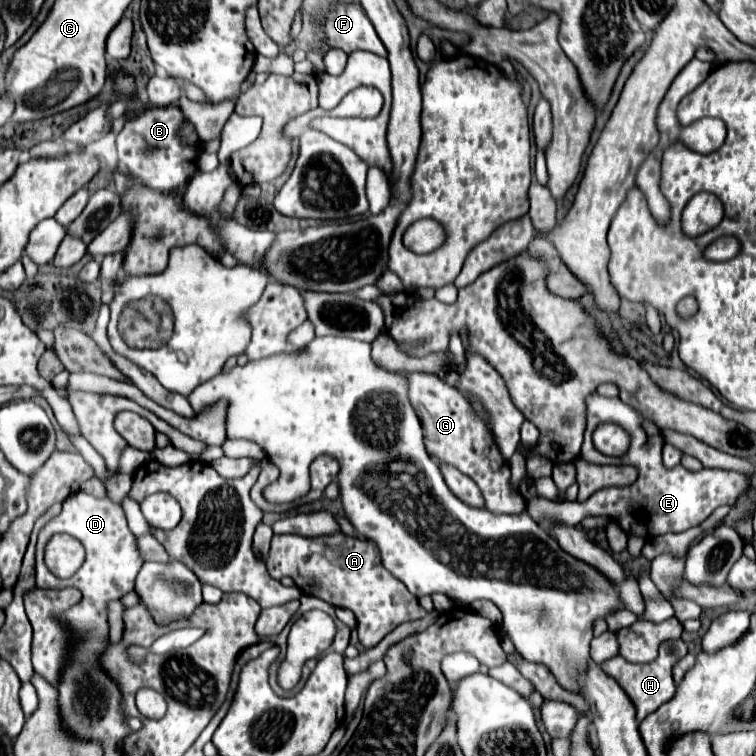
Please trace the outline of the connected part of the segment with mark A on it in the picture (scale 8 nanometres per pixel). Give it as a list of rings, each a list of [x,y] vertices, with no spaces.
[[[334,532],[328,536],[316,536],[316,538],[304,538],[298,534],[282,534],[282,536],[272,538],[270,560],[266,562],[266,566],[268,566],[270,576],[274,576],[276,580],[280,580],[282,576],[290,576],[304,594],[322,598],[322,600],[330,602],[332,606],[352,610],[356,616],[356,622],[358,622],[358,626],[356,626],[358,638],[360,638],[364,648],[372,648],[374,644],[378,644],[398,624],[418,620],[418,618],[424,618],[428,614],[420,606],[418,598],[414,598],[402,582],[398,582],[394,576],[390,576],[390,572],[386,572],[386,568],[382,566],[378,546],[366,538],[348,536],[344,532]]]

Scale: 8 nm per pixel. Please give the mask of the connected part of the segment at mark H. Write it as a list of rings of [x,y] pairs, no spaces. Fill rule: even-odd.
[[[678,638],[678,640],[666,640],[666,642],[662,642],[660,644],[658,658],[654,662],[648,662],[648,664],[632,664],[628,660],[622,660],[622,656],[614,656],[614,658],[606,660],[602,664],[602,668],[604,668],[604,672],[608,676],[616,678],[618,684],[624,688],[624,692],[630,696],[630,700],[634,702],[636,712],[638,712],[638,722],[642,722],[648,714],[652,714],[662,704],[666,704],[666,700],[672,700],[674,690],[676,690],[676,684],[672,680],[672,666],[680,658],[684,658],[686,654],[688,654],[688,646],[684,644],[682,638]]]

